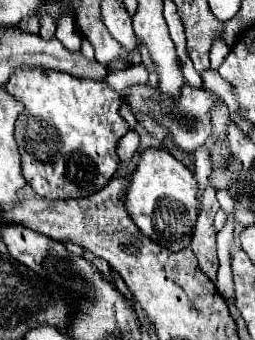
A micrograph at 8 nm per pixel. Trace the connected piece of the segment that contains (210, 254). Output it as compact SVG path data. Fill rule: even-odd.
M207 187L203 193L203 207L195 225L193 243L191 249L199 259L199 267L205 275L209 275L215 281L217 275L217 251L215 251L215 231L213 231L213 217L219 211L219 201L215 197L215 187Z

